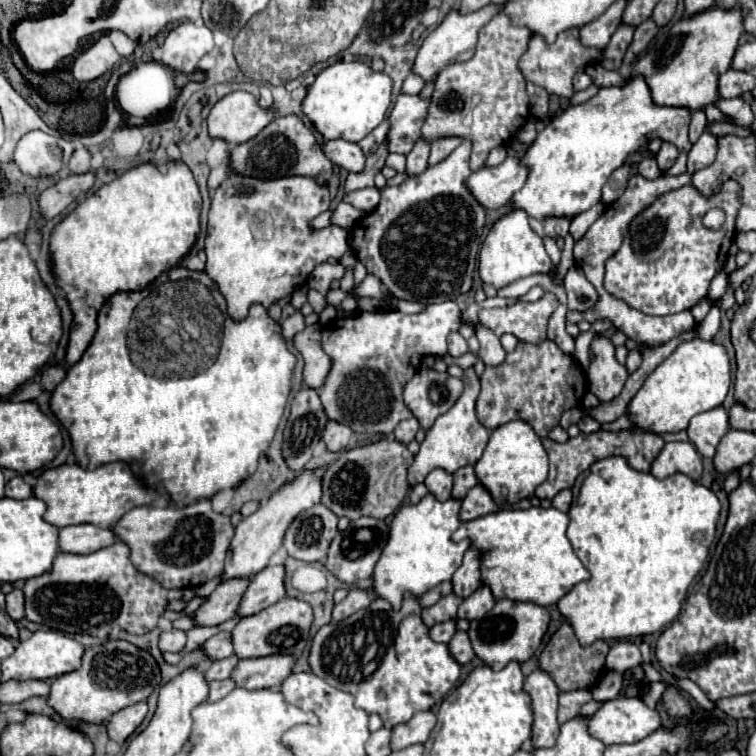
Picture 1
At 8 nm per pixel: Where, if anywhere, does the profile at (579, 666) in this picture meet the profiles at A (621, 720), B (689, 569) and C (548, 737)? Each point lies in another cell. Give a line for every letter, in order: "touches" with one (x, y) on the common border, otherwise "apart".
A: apart
B: touches (577, 636)
C: touches (551, 678)

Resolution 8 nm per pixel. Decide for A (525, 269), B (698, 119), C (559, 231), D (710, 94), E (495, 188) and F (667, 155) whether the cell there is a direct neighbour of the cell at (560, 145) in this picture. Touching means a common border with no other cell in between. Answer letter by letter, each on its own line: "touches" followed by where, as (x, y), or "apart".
A: touches (523, 210)
B: touches (688, 128)
C: touches (550, 216)
D: touches (653, 99)
E: touches (526, 177)
F: touches (673, 144)

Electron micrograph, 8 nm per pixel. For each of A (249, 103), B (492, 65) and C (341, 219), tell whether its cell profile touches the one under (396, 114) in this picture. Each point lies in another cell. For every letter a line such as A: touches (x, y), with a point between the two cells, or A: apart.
A: apart
B: touches (424, 119)
C: apart

